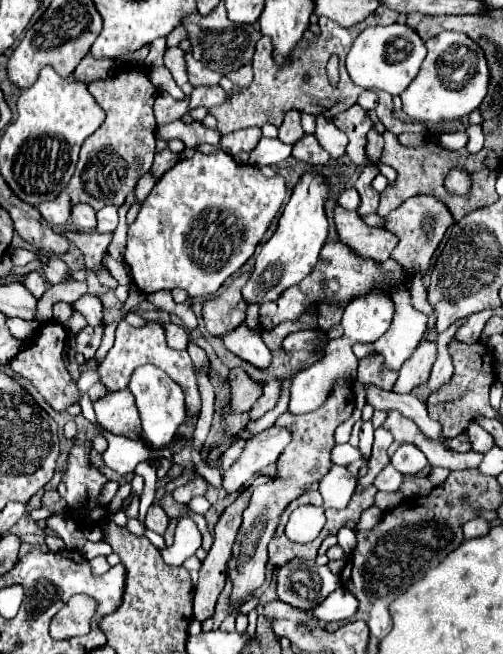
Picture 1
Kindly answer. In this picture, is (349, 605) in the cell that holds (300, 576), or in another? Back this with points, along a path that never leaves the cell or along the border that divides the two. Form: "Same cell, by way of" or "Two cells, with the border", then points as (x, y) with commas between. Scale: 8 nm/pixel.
Two cells, with the border (307, 611), (315, 609), (316, 605), (319, 605), (326, 597), (331, 596), (341, 586)

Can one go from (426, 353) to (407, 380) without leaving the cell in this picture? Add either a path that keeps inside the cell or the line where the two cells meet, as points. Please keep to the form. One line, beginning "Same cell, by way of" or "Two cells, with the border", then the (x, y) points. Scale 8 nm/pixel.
Same cell, by way of (421, 367)

